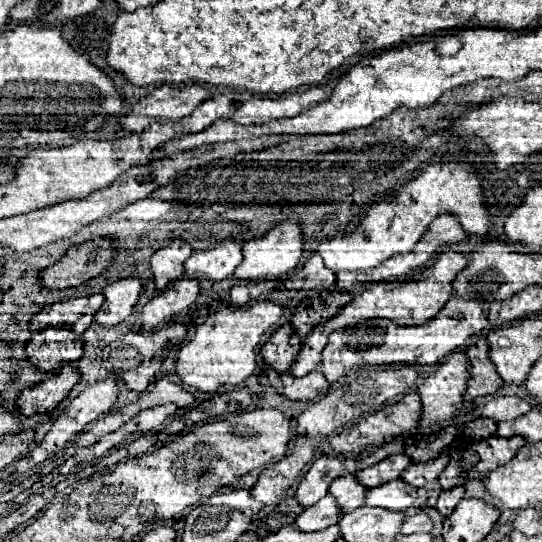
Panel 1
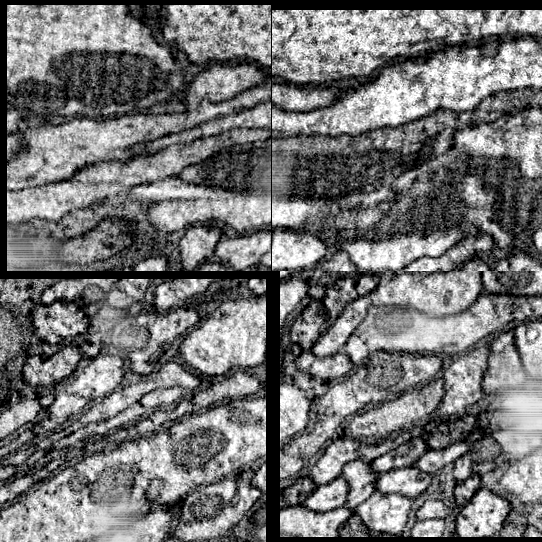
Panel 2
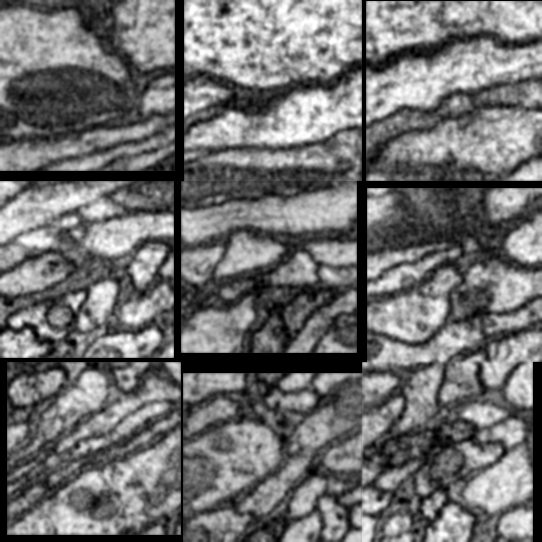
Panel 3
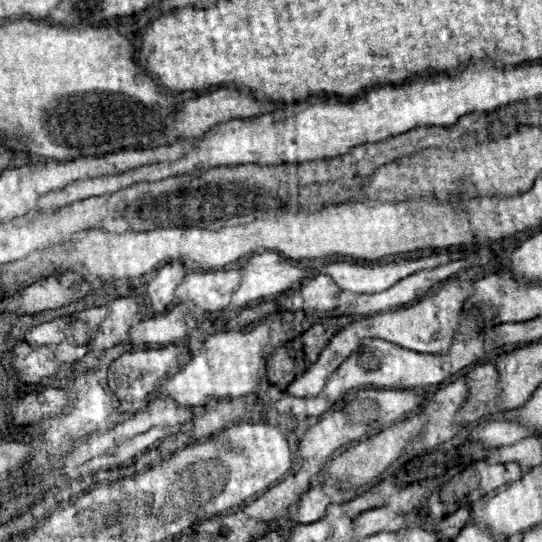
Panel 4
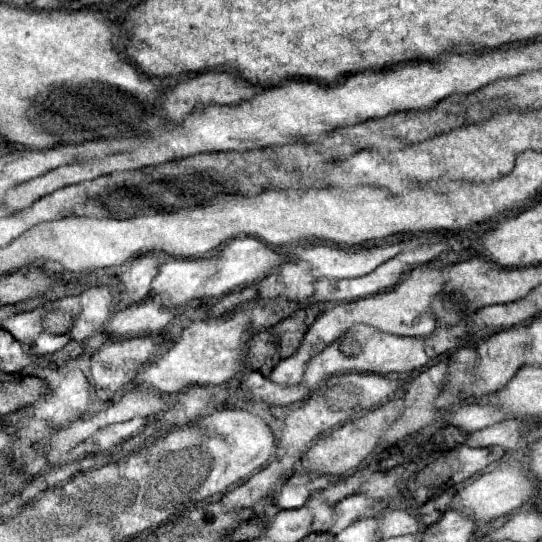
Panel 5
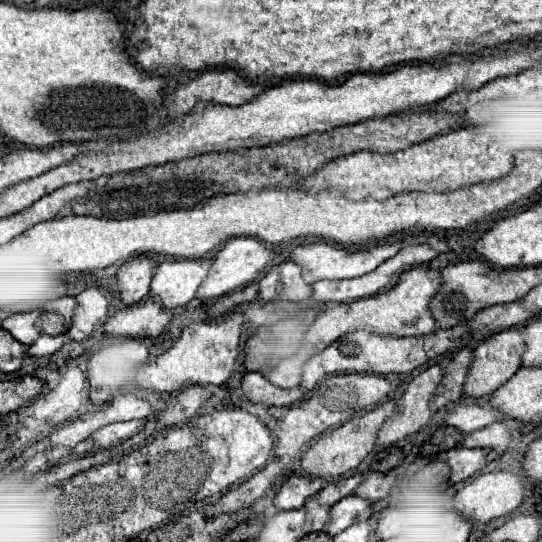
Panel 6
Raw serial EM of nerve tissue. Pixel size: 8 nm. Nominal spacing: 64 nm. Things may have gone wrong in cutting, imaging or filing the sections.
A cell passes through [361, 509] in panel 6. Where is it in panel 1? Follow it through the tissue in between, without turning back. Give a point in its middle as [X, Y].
[396, 496]

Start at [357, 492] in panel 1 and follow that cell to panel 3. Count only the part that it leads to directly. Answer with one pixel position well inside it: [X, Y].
[337, 520]

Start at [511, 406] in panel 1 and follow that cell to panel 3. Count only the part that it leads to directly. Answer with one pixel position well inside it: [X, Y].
[481, 416]

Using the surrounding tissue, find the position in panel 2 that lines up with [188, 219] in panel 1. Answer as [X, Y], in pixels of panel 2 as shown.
[227, 200]

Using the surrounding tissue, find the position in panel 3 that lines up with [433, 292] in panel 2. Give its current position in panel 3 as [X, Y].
[405, 314]

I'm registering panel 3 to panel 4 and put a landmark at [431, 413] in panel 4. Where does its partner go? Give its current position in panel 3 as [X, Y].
[406, 397]

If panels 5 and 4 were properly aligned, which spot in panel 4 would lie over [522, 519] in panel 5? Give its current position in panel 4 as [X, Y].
[537, 537]

